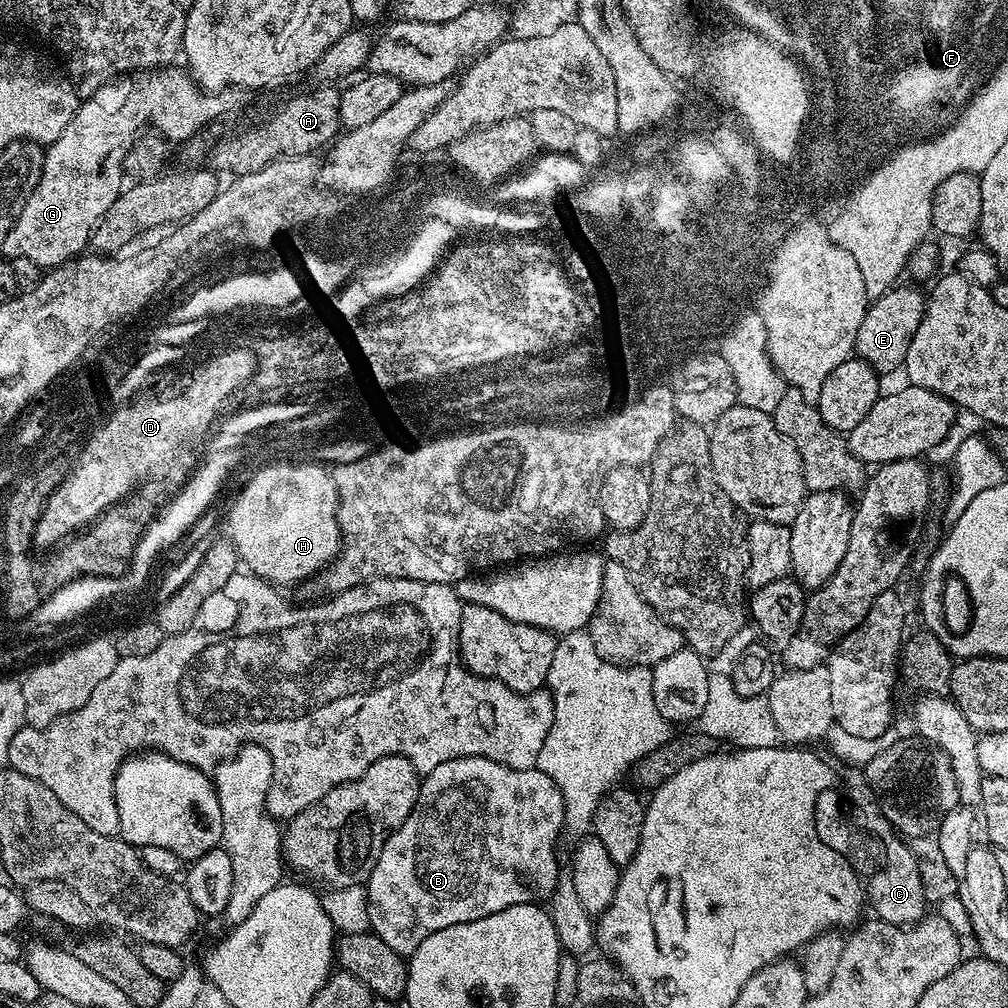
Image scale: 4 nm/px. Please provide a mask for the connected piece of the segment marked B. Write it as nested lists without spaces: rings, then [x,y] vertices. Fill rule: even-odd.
[[[463,756],[454,758],[450,762],[442,762],[442,766],[438,766],[433,772],[429,772],[423,777],[416,809],[409,814],[406,822],[402,822],[402,826],[398,826],[389,834],[387,842],[382,846],[382,854],[378,854],[378,862],[374,862],[374,870],[366,885],[368,923],[371,931],[375,932],[378,938],[382,938],[382,942],[386,942],[386,946],[390,946],[390,950],[407,958],[412,955],[419,944],[426,942],[426,938],[430,938],[430,934],[434,934],[438,930],[446,930],[446,926],[474,922],[478,918],[486,918],[490,914],[498,914],[498,910],[506,910],[510,906],[551,901],[552,892],[555,891],[556,884],[562,878],[560,860],[556,857],[556,843],[562,840],[563,831],[564,803],[562,794],[558,790],[558,786],[554,786],[550,777],[539,768],[514,770],[510,766],[481,756]]]

